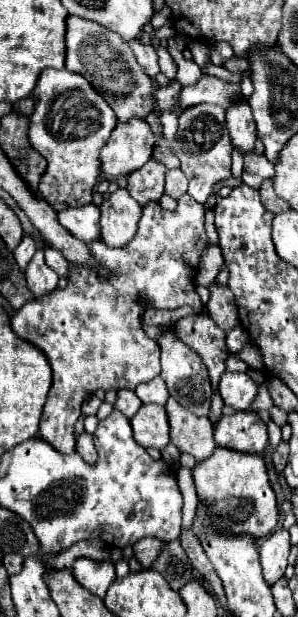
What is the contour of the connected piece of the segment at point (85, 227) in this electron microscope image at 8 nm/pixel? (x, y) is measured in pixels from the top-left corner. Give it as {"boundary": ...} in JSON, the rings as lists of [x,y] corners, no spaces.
{"boundary":[[[95,204],[83,208],[65,208],[57,212],[57,220],[69,234],[85,244],[99,238],[99,208]]]}

